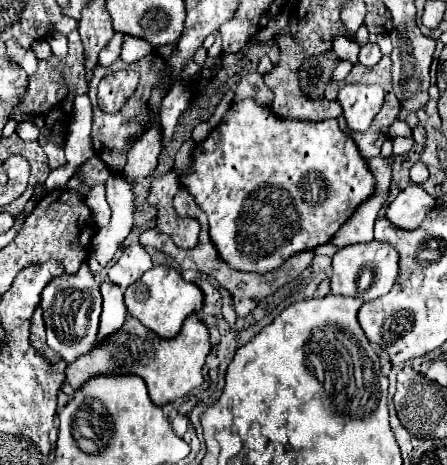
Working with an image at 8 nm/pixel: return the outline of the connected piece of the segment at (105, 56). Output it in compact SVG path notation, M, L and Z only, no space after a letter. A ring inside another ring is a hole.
M116 32L116 36L110 40L110 44L100 52L100 66L110 66L118 56L120 56L120 44L122 44L122 34Z

